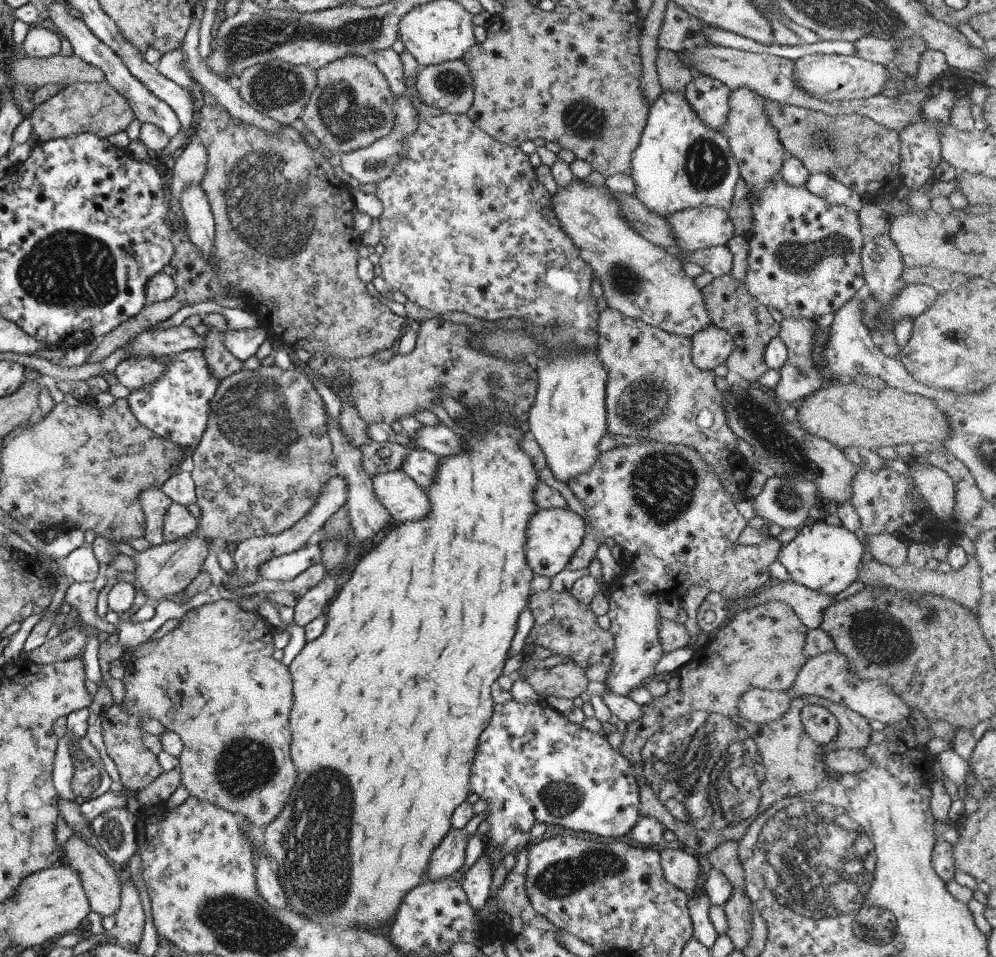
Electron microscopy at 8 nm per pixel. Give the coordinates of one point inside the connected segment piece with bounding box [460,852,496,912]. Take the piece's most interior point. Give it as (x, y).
(475, 882)

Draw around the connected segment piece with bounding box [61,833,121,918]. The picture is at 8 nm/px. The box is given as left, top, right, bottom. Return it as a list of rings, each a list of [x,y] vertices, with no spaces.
[[[73,833],[65,840],[61,850],[61,862],[67,864],[69,868],[72,868],[79,874],[81,888],[85,892],[90,910],[95,912],[95,914],[99,914],[101,918],[113,915],[117,908],[119,908],[119,888],[121,888],[121,883],[119,878],[117,878],[117,874],[115,874],[115,870],[98,851],[96,845]]]

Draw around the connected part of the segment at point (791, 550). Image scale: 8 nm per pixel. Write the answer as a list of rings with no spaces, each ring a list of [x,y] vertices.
[[[822,517],[809,526],[802,525],[795,538],[781,546],[777,561],[793,583],[834,596],[857,579],[861,553],[861,544],[853,532],[845,530],[843,526],[827,525]]]

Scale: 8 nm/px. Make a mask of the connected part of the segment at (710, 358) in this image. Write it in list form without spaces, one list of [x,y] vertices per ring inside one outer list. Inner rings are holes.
[[[709,324],[691,336],[691,360],[699,370],[713,371],[733,352],[733,338],[727,331]]]

